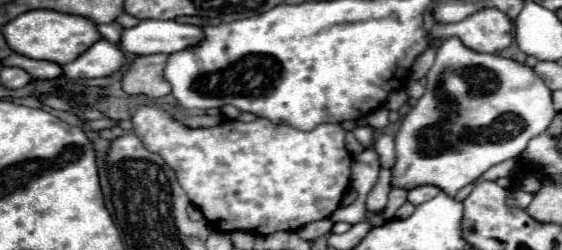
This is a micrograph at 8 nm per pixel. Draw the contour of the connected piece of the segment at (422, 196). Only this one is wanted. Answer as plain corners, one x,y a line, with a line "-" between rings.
431,185
415,187
415,189
411,189
411,191
409,191
407,201
409,201
409,203
413,203
413,205
421,205
421,203
425,203
425,201
433,199
437,193
439,193
439,189
437,189
437,187
431,187

